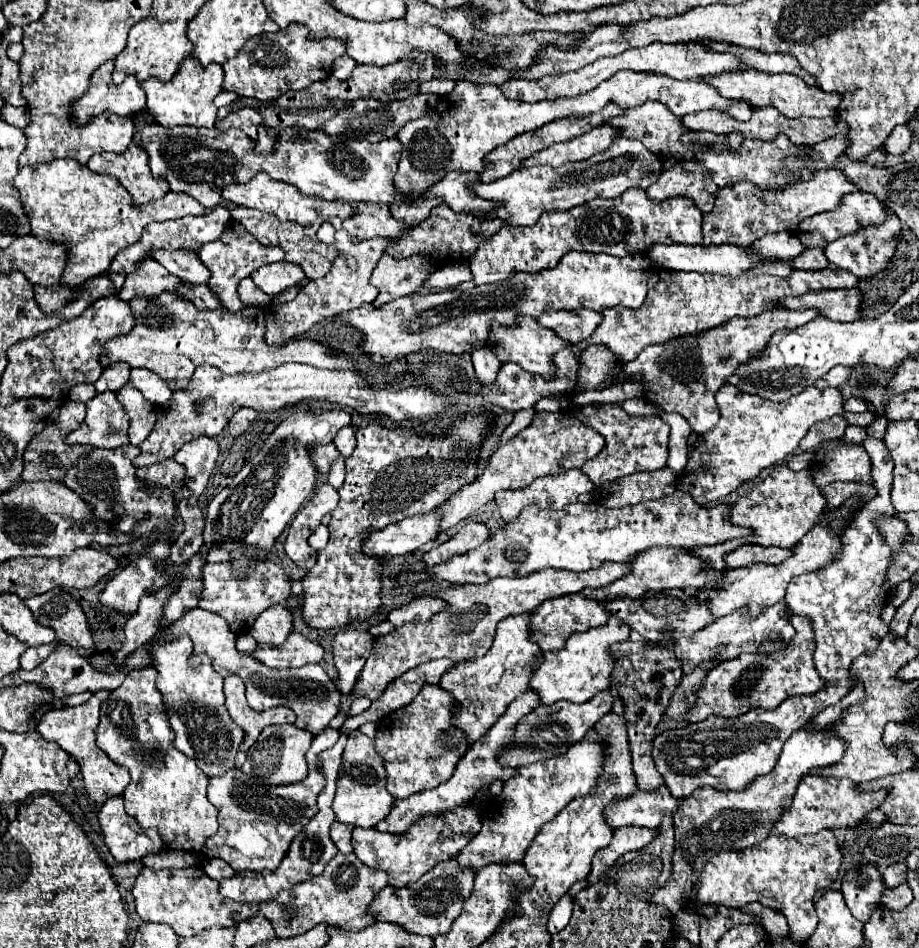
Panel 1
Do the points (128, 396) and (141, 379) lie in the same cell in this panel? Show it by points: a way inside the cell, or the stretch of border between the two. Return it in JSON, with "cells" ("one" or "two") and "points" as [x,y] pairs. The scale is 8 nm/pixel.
{"cells":"two","points":[[128,383],[137,388],[149,402],[158,406]]}

